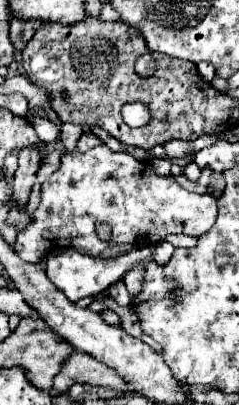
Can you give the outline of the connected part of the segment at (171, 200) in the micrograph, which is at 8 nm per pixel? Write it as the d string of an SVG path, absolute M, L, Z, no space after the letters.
M100 145L100 147L94 147L94 149L90 149L90 151L86 151L86 153L80 153L80 151L72 151L72 153L66 153L64 157L62 157L62 163L60 163L60 169L56 171L56 173L52 173L46 181L44 181L44 185L42 185L42 199L40 199L40 205L38 205L38 209L32 213L32 217L30 217L30 223L24 227L24 229L20 229L18 231L18 237L16 237L16 253L24 259L24 261L28 261L28 263L40 263L40 259L46 255L46 241L50 241L52 243L52 247L72 247L72 249L76 249L76 251L80 251L80 253L84 253L84 255L94 255L94 257L98 257L106 247L108 247L108 243L106 241L100 241L98 237L96 237L96 223L98 221L104 221L104 223L108 223L110 227L112 227L112 243L132 243L132 245L154 245L154 243L158 243L158 241L164 241L164 237L168 237L168 235L172 235L172 233L184 233L184 235L190 235L190 237L200 237L202 233L206 233L206 231L210 231L210 227L214 225L214 221L216 221L216 215L218 215L218 211L216 211L216 199L212 197L212 195L198 195L198 193L190 193L190 191L186 191L186 189L182 189L172 177L160 177L160 175L156 175L154 173L154 169L148 165L148 163L142 163L142 161L138 161L138 159L134 159L132 155L128 155L128 153L114 153L114 151L110 151L106 145Z

